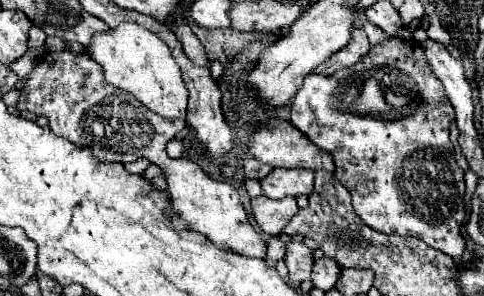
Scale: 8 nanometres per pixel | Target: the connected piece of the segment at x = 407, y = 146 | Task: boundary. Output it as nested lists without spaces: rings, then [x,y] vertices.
[[[384,42],[374,50],[372,58],[372,68],[370,68],[370,54],[358,62],[358,66],[340,70],[332,76],[320,76],[320,74],[308,74],[304,78],[304,86],[298,90],[298,94],[292,100],[292,110],[290,110],[290,122],[302,130],[316,146],[326,150],[336,164],[336,178],[340,184],[352,194],[352,206],[356,214],[362,218],[364,224],[370,228],[384,232],[384,234],[400,234],[400,236],[416,236],[422,238],[426,244],[430,244],[436,250],[442,250],[450,254],[454,260],[462,258],[464,254],[464,236],[462,236],[462,222],[464,222],[464,170],[458,168],[454,154],[452,154],[452,142],[450,142],[450,124],[454,122],[454,108],[448,102],[448,96],[444,92],[442,82],[434,78],[432,70],[426,66],[426,60],[422,58],[422,48],[416,42]]]

